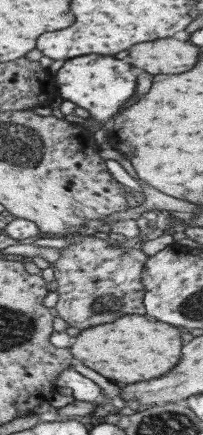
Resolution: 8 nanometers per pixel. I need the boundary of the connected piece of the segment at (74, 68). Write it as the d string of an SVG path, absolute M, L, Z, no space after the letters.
M80 55L65 60L54 78L59 96L63 100L73 101L75 105L89 111L91 117L103 124L93 135L95 142L100 146L108 143L109 131L105 128L106 123L125 108L125 103L133 97L137 77L133 73L135 69L125 61L127 59L121 60L110 55Z

